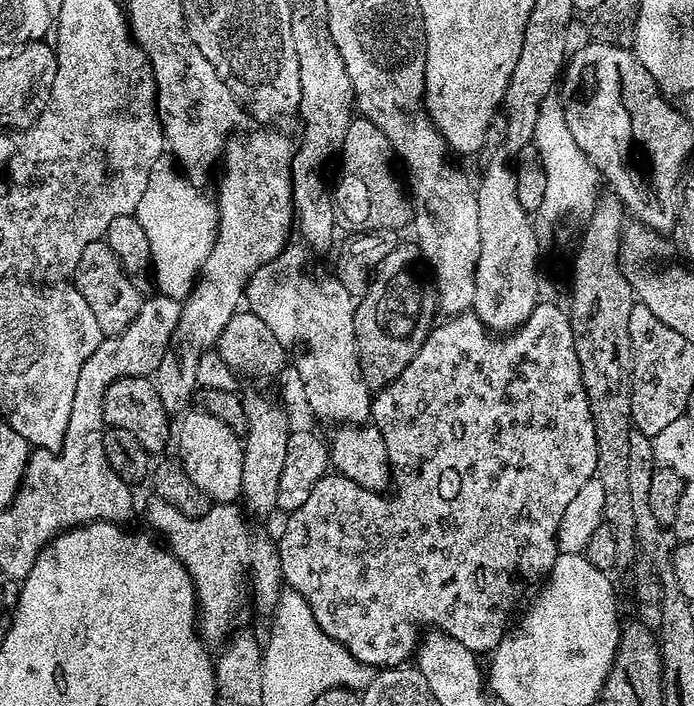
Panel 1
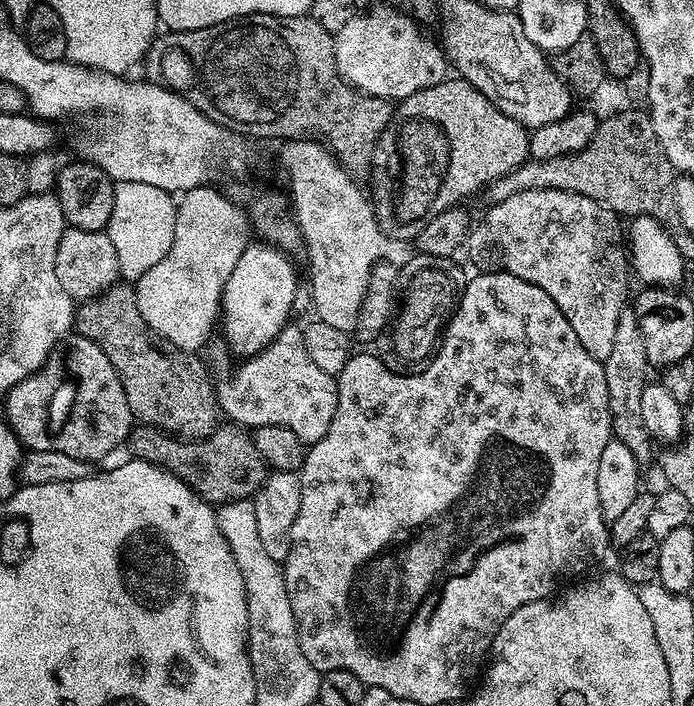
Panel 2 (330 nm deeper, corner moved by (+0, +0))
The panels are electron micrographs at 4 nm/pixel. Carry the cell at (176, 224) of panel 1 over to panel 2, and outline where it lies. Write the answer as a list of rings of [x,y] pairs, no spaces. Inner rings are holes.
[[[146,182],[116,184],[113,213],[110,214],[106,231],[110,242],[114,242],[114,250],[118,250],[118,266],[125,281],[137,281],[140,276],[146,274],[146,270],[150,270],[166,256],[174,239],[176,208],[177,201],[166,190],[158,190],[158,186],[146,186]]]

